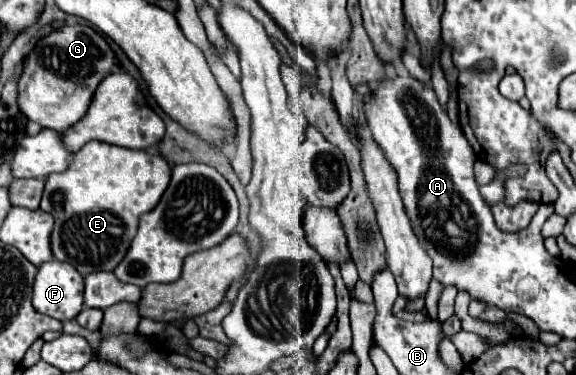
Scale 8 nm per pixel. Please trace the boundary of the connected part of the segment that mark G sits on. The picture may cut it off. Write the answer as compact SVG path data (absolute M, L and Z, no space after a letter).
M84 23L64 25L60 31L38 39L26 55L18 81L18 107L28 121L62 133L84 117L98 83L110 75L112 65L114 53L100 33Z

